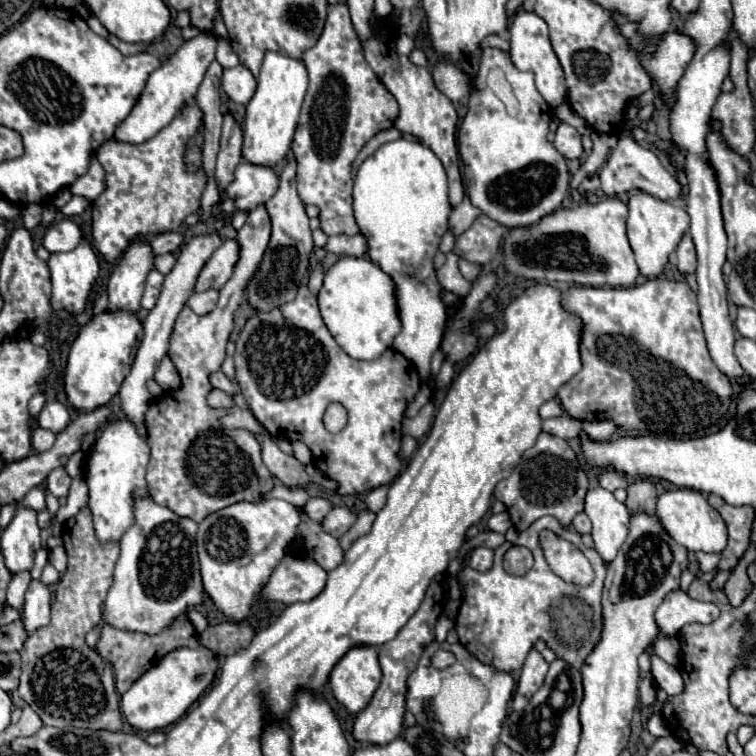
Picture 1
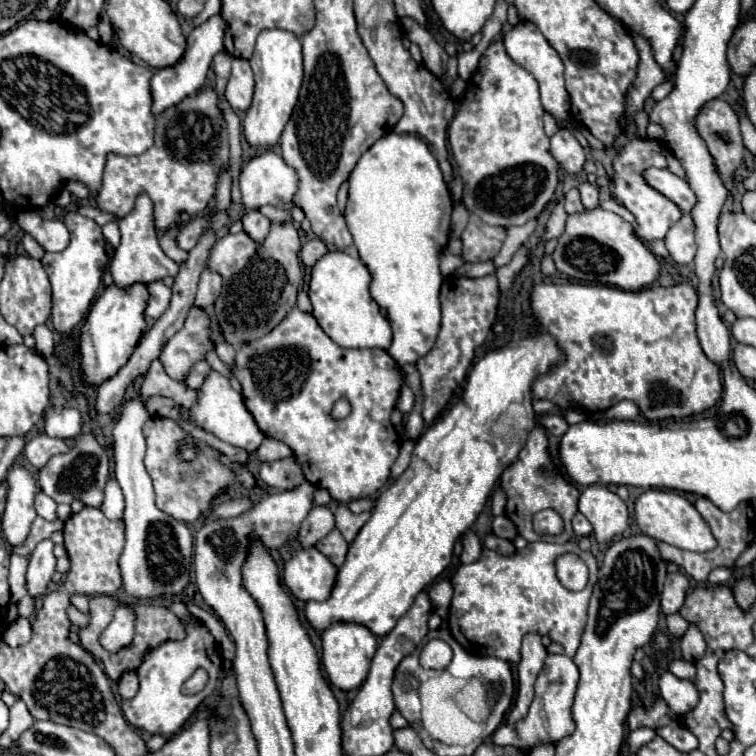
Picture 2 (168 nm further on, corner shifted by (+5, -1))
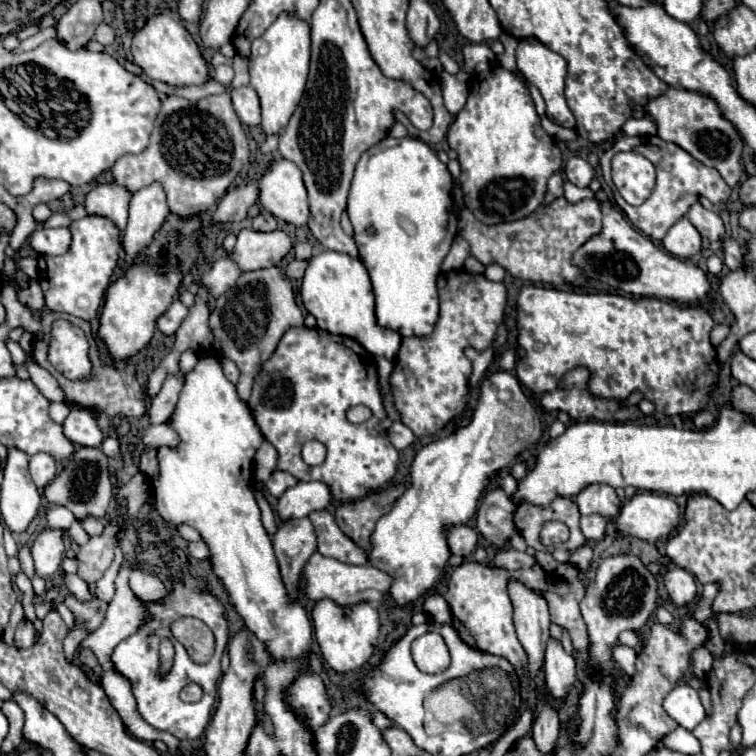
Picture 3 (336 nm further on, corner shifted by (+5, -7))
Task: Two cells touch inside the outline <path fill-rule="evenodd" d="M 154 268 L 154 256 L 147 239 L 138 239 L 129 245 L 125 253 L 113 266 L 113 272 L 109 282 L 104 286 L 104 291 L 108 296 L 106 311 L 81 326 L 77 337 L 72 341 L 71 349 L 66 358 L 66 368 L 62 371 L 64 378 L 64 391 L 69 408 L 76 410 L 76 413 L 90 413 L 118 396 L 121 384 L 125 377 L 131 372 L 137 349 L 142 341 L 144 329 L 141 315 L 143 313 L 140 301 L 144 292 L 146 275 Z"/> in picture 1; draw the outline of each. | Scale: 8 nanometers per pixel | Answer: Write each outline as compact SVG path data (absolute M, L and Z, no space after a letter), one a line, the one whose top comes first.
M138 239L129 245L125 253L113 266L109 282L104 286L108 296L106 311L116 314L127 311L141 317L140 305L146 275L154 268L154 256L147 239Z
M108 311L102 312L101 315L92 317L80 328L77 337L70 346L71 349L68 358L66 358L66 368L62 371L62 376L69 408L76 410L76 413L90 413L90 411L109 404L113 398L118 396L121 384L131 372L144 329L141 317L127 311L117 311L116 314L110 314Z

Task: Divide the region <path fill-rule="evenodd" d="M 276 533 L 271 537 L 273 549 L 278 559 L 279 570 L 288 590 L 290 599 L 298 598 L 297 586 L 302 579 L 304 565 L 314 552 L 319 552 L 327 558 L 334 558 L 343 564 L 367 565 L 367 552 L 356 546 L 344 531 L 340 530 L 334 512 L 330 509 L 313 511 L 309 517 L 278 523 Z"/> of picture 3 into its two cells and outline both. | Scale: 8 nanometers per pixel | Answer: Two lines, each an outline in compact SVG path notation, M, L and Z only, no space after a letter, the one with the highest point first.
M330 509L313 511L309 514L317 536L317 552L334 558L343 564L367 565L367 552L356 546L344 531L340 530L334 512Z
M309 517L278 523L278 525L279 528L277 528L276 533L271 537L272 545L276 559L278 559L282 580L284 585L286 585L286 590L288 590L288 595L290 599L296 599L298 598L297 586L302 579L302 569L304 569L304 565L306 565L310 556L317 552L316 531Z

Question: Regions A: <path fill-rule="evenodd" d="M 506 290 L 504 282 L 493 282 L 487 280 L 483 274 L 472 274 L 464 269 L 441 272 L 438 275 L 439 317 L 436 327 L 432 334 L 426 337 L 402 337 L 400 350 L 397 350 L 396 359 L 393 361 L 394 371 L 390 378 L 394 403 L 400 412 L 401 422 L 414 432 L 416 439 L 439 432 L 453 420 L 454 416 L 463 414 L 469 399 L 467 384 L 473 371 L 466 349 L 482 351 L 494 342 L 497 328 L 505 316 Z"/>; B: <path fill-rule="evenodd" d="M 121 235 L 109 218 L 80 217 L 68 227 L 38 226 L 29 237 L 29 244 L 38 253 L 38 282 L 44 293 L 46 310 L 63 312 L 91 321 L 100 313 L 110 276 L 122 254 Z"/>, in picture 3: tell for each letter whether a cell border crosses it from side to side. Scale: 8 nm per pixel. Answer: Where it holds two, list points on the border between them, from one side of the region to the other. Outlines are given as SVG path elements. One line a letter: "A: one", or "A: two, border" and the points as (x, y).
A: one
B: two, border (68, 227), (70, 243), (64, 253), (39, 255)

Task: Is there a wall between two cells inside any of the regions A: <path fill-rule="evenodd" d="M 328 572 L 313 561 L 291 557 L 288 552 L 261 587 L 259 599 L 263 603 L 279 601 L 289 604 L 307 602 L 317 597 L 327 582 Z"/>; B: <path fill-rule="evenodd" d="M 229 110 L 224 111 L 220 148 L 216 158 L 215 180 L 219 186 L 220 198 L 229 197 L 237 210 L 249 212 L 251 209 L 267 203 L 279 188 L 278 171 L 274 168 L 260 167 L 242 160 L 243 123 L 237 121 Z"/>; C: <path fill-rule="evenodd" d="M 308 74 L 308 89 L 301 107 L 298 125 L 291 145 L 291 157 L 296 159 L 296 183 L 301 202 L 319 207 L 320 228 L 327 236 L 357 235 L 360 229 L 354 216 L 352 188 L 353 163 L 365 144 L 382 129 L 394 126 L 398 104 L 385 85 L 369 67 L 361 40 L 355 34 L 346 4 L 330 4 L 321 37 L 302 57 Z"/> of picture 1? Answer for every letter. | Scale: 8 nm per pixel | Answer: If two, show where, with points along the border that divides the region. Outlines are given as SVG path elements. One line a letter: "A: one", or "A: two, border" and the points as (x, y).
A: one
B: two, border (242, 160), (233, 169), (233, 178), (224, 189), (226, 196)
C: one

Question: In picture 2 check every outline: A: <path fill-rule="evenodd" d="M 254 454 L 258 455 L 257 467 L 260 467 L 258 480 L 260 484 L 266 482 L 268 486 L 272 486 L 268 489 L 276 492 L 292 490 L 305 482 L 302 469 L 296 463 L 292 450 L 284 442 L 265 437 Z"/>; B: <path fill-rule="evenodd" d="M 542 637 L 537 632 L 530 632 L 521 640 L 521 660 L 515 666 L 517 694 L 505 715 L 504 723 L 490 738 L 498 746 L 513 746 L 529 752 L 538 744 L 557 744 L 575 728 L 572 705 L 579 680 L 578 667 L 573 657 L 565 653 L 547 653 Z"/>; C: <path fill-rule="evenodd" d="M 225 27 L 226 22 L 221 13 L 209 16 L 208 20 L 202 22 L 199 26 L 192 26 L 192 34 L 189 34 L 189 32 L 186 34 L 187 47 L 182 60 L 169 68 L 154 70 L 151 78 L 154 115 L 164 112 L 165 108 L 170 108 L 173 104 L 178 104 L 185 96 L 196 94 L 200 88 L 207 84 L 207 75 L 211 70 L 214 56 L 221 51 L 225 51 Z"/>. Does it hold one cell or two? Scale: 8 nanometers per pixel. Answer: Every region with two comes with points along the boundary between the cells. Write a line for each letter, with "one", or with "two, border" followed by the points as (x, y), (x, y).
A: two, border (292, 457), (264, 461), (258, 464)
B: two, border (547, 653), (544, 663), (536, 676), (534, 696), (526, 715), (511, 724), (504, 722)
C: one

